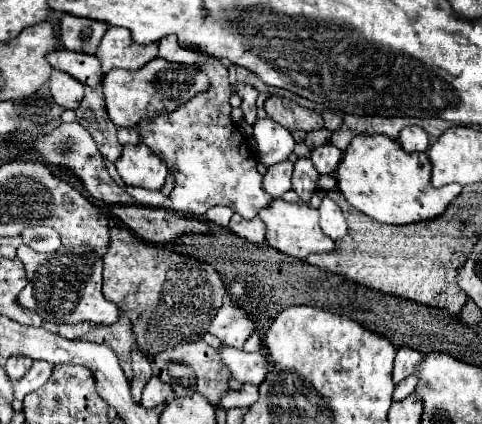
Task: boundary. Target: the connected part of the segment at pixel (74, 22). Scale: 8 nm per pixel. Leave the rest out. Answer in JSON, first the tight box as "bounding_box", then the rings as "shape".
{"bounding_box":[59,13,109,53],"shape":[[[63,13],[59,27],[61,27],[61,41],[67,49],[79,53],[95,53],[109,25],[95,19],[83,19]]]}

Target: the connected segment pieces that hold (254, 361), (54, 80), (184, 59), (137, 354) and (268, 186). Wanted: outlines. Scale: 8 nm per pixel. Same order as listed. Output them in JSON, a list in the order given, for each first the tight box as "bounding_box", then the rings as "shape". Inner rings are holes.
[{"bounding_box":[219,345,269,385],"shape":[[[221,345],[219,355],[221,355],[221,361],[229,367],[231,377],[237,379],[239,383],[261,385],[261,381],[267,375],[269,363],[265,353],[247,353],[241,349]]]},{"bounding_box":[49,69,85,109],"shape":[[[53,69],[51,77],[49,77],[49,87],[51,87],[51,95],[53,95],[57,105],[67,107],[67,109],[79,107],[85,87],[75,77],[71,77],[69,73],[61,73],[61,71]]]},{"bounding_box":[159,35,199,65],"shape":[[[169,35],[169,37],[163,37],[159,41],[159,55],[167,61],[173,61],[173,63],[183,63],[183,65],[195,65],[197,57],[199,57],[199,51],[195,49],[189,49],[189,47],[181,47],[177,37]]]},{"bounding_box":[131,345,153,401],"shape":[[[137,345],[133,347],[131,359],[133,359],[133,373],[135,373],[135,377],[131,381],[131,393],[133,393],[133,399],[139,401],[143,385],[153,377],[153,369],[151,369],[151,361],[147,359],[145,351],[139,351]]]},{"bounding_box":[263,161,293,199],"shape":[[[289,161],[271,165],[263,175],[265,193],[269,193],[273,199],[283,197],[291,189],[291,173],[293,173],[293,163]]]}]

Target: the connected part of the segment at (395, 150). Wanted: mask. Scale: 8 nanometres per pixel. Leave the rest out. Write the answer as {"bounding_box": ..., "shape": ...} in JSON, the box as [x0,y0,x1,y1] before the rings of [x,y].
{"bounding_box":[335,135,461,225],"shape":[[[355,135],[337,165],[335,177],[337,189],[349,205],[389,225],[435,219],[461,193],[461,185],[457,183],[441,189],[429,185],[429,157],[425,153],[405,153],[403,147],[387,135]]]}

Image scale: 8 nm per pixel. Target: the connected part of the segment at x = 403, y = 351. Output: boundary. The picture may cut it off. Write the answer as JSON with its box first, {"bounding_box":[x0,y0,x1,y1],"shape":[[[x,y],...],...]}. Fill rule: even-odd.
{"bounding_box":[393,347,421,383],"shape":[[[399,347],[397,349],[397,357],[395,357],[395,365],[393,365],[393,381],[399,383],[405,377],[409,377],[417,365],[417,361],[421,361],[421,353],[411,349],[411,347]]]}

